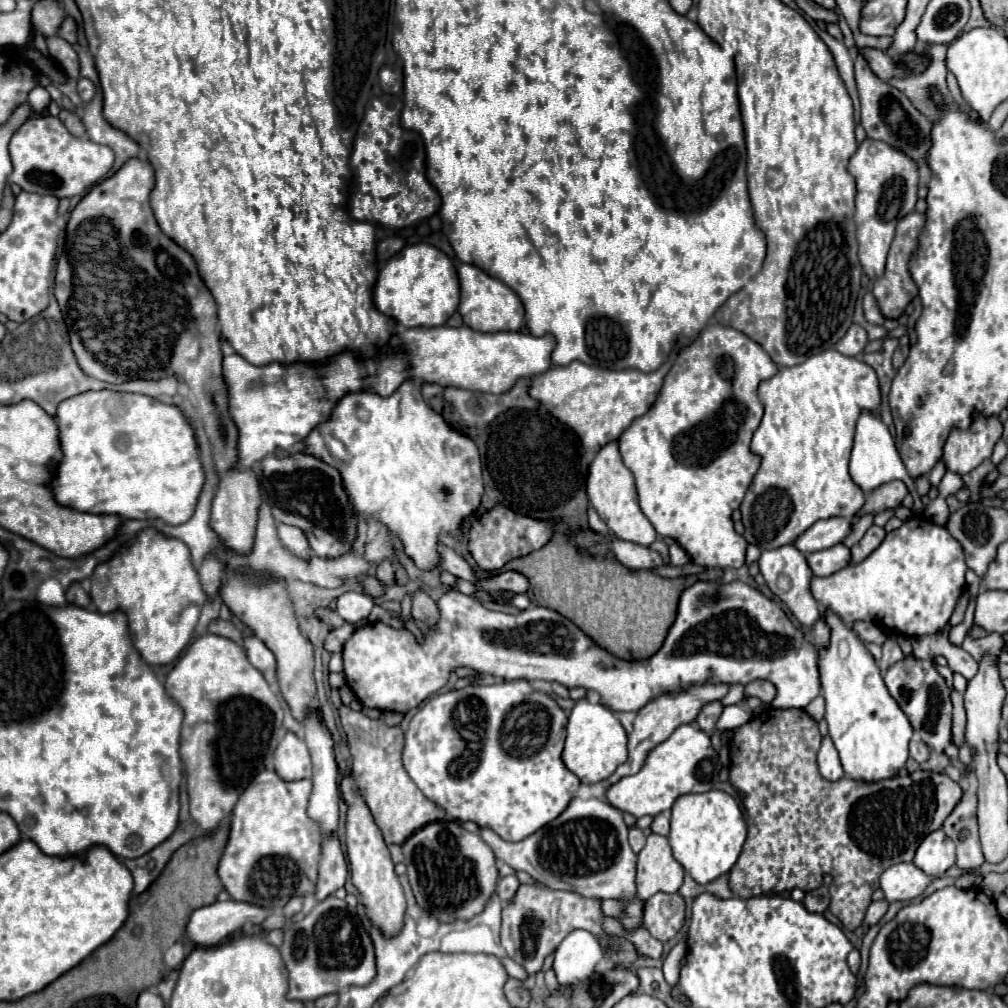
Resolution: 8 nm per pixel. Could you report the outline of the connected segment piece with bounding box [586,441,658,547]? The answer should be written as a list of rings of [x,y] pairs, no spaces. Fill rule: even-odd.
[[[616,441],[604,445],[596,453],[594,461],[590,463],[588,479],[586,479],[586,493],[588,493],[590,505],[598,511],[600,519],[606,523],[610,533],[614,533],[618,539],[632,541],[632,543],[638,543],[638,545],[644,545],[644,547],[648,547],[650,543],[656,541],[658,535],[656,535],[652,523],[646,519],[646,515],[642,513],[642,509],[638,505],[634,477],[632,477],[630,469],[622,463]]]

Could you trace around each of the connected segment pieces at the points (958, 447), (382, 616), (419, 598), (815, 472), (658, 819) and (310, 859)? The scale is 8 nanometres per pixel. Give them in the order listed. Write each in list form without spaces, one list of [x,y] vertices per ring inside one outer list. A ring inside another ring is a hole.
[[[972,413],[968,429],[952,429],[944,445],[946,469],[954,473],[968,473],[992,455],[996,441],[1002,437],[1002,423],[998,415]]]
[[[374,605],[374,607],[372,607],[372,611],[370,611],[370,615],[368,615],[368,621],[384,621],[384,623],[388,623],[388,625],[392,625],[392,627],[404,627],[404,623],[402,623],[400,619],[390,617],[380,605]]]
[[[416,589],[412,595],[412,617],[416,621],[424,621],[426,625],[434,625],[438,617],[438,607],[436,603],[428,597],[424,589]]]
[[[828,349],[808,357],[800,365],[780,369],[772,379],[762,381],[758,387],[758,397],[764,405],[764,419],[754,433],[752,451],[762,457],[762,465],[746,491],[740,511],[744,539],[764,551],[790,545],[800,533],[820,519],[852,519],[860,505],[864,505],[864,491],[848,473],[848,453],[852,451],[852,429],[856,427],[860,413],[878,413],[882,393],[876,371],[868,363],[856,357],[840,355],[836,349]]]
[[[668,811],[656,815],[650,829],[652,829],[654,833],[658,833],[658,835],[668,835],[668,831],[670,831],[670,815],[668,815]]]
[[[264,769],[260,771],[252,783],[244,789],[238,803],[232,809],[230,819],[230,837],[226,849],[222,853],[218,875],[222,879],[224,889],[230,893],[234,901],[246,901],[264,909],[282,909],[288,899],[296,895],[310,895],[316,889],[318,879],[318,863],[320,863],[320,825],[308,817],[306,805],[312,793],[312,781],[284,781],[276,771]]]

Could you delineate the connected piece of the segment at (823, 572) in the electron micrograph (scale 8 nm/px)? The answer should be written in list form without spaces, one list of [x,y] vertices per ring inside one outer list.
[[[838,543],[830,549],[806,555],[806,561],[808,561],[808,567],[812,569],[814,575],[826,577],[826,575],[832,575],[848,565],[848,553],[850,553],[850,549]]]

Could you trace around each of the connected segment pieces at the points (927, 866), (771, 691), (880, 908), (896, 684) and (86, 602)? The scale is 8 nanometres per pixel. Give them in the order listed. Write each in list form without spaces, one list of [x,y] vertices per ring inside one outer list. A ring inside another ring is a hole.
[[[944,831],[930,833],[918,847],[914,865],[922,869],[930,877],[944,875],[946,869],[950,869],[956,863],[956,847],[952,845],[952,839],[944,835]]]
[[[750,681],[748,685],[744,685],[744,699],[748,697],[758,697],[766,703],[770,703],[776,695],[776,687],[770,681]]]
[[[882,899],[882,901],[872,901],[868,911],[866,911],[866,919],[864,919],[864,925],[870,927],[870,925],[876,925],[888,911],[888,901]]]
[[[904,657],[886,671],[884,683],[890,695],[900,705],[900,709],[906,713],[916,737],[920,737],[920,741],[930,751],[944,753],[946,747],[952,743],[952,699],[950,699],[952,689],[946,685],[946,679],[934,669],[932,661]]]
[[[72,583],[66,591],[66,601],[70,605],[80,605],[80,607],[90,607],[90,597],[88,593],[84,593],[84,589],[80,587],[80,583]]]

